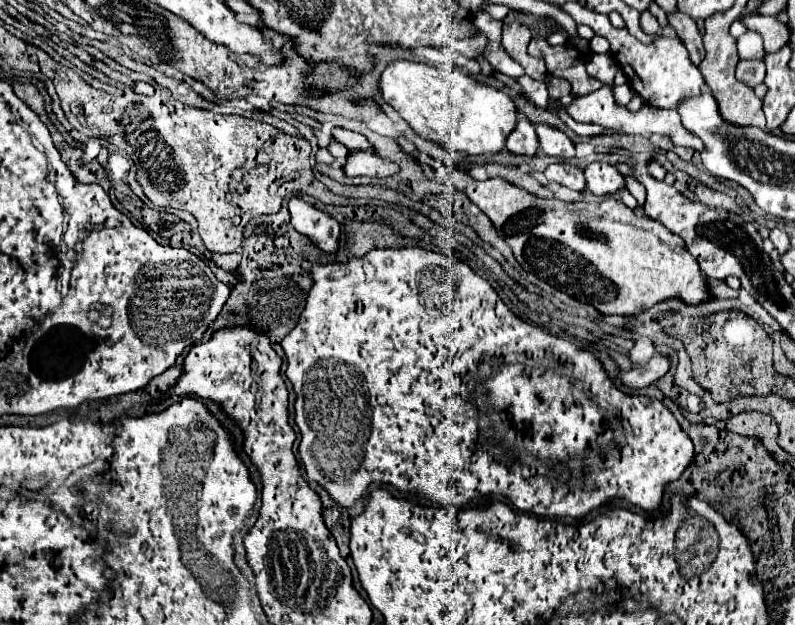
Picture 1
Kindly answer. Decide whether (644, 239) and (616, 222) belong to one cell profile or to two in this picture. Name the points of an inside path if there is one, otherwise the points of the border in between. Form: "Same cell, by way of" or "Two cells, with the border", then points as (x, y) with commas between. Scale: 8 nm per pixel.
Same cell, by way of (629, 229)

